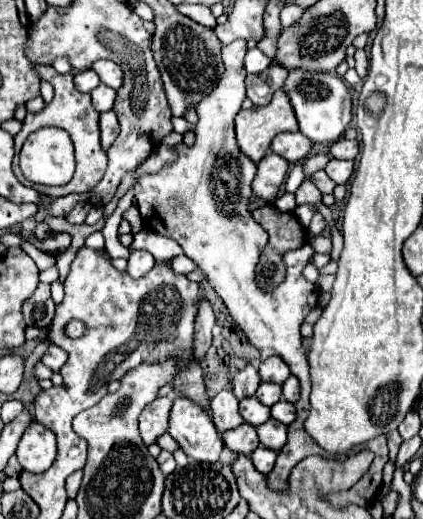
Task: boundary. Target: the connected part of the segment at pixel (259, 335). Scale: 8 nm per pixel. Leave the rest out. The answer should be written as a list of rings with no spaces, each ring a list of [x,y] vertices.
[[[237,39],[231,45],[223,47],[223,63],[225,63],[225,73],[219,81],[219,85],[195,107],[197,115],[199,115],[199,123],[195,129],[197,141],[193,147],[185,147],[183,143],[177,145],[179,151],[179,159],[171,165],[161,169],[157,175],[145,175],[137,181],[135,185],[135,201],[137,201],[137,209],[143,217],[143,221],[159,235],[171,237],[175,239],[185,255],[189,259],[193,259],[199,269],[205,273],[207,281],[213,285],[213,289],[217,291],[217,295],[223,299],[223,303],[227,305],[231,317],[237,321],[237,325],[243,329],[243,333],[247,335],[249,343],[255,345],[257,349],[273,349],[279,357],[285,359],[285,363],[291,367],[291,373],[295,377],[299,377],[301,381],[301,397],[295,403],[297,409],[297,419],[287,427],[287,443],[285,447],[279,451],[277,463],[273,467],[273,471],[269,473],[269,483],[271,487],[283,487],[287,481],[289,471],[303,461],[309,455],[321,455],[321,447],[317,447],[311,437],[305,433],[303,429],[303,421],[309,413],[309,393],[311,393],[311,379],[309,379],[309,365],[307,365],[307,355],[305,355],[305,347],[301,341],[301,333],[299,327],[305,319],[305,315],[317,305],[317,287],[313,283],[309,283],[303,277],[303,267],[311,261],[313,257],[313,247],[309,243],[305,243],[303,247],[295,249],[295,251],[287,251],[285,253],[285,265],[287,265],[287,275],[285,281],[271,293],[263,293],[257,283],[255,283],[255,265],[257,265],[257,239],[259,233],[253,233],[247,229],[247,219],[249,219],[249,197],[253,195],[251,191],[251,183],[255,177],[255,163],[249,161],[239,149],[237,149],[237,141],[235,141],[235,131],[233,131],[233,119],[237,115],[237,111],[241,109],[241,103],[245,99],[245,59],[247,53],[247,41],[245,39]]]

